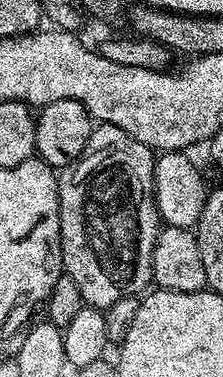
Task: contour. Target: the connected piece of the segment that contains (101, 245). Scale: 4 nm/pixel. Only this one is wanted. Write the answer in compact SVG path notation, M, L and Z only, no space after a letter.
M103 122L94 125L84 154L60 171L57 195L61 209L61 264L68 278L75 280L86 306L103 312L115 300L140 295L144 286L153 282L151 256L157 234L163 229L153 199L154 161L154 151L149 147L123 132L123 128Z

